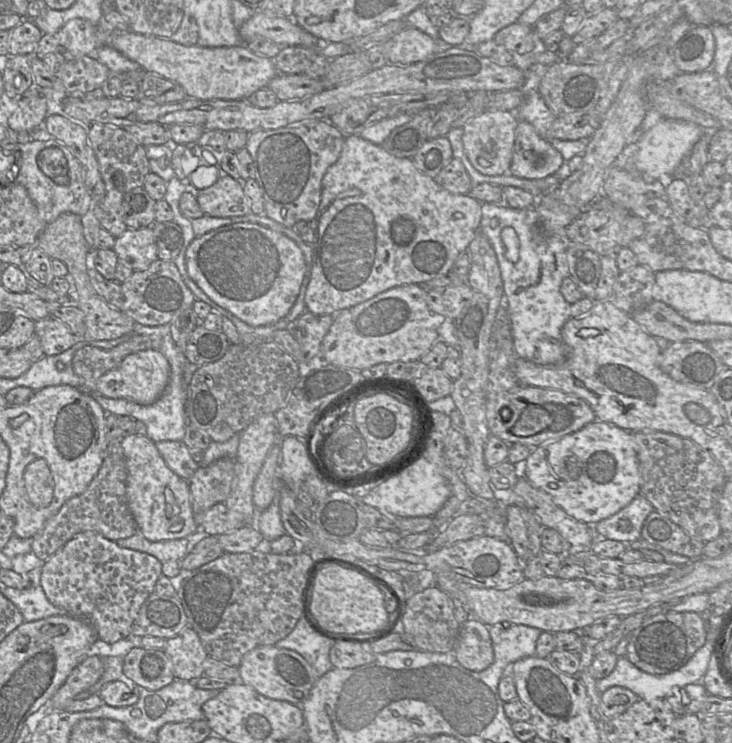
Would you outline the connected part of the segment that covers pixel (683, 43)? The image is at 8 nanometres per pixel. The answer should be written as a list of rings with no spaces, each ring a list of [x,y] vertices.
[[[693,27],[670,49],[670,55],[682,73],[709,70],[715,55],[715,39],[710,27]]]

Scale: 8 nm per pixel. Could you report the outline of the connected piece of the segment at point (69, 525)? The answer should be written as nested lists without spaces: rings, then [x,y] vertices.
[[[120,441],[109,442],[102,465],[87,489],[82,494],[69,499],[58,513],[46,522],[43,529],[32,538],[31,549],[39,559],[48,560],[67,541],[82,532],[94,531],[112,541],[125,539],[139,533],[128,506],[127,469]]]

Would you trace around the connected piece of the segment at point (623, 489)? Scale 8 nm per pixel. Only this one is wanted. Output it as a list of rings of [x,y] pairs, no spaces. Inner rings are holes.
[[[594,421],[581,430],[572,434],[566,435],[558,440],[551,441],[536,448],[531,448],[531,453],[525,461],[524,477],[536,488],[549,494],[554,503],[562,508],[568,515],[574,517],[576,520],[586,523],[588,525],[594,525],[597,522],[606,519],[624,507],[626,507],[637,495],[640,494],[641,474],[639,469],[639,463],[637,459],[637,453],[635,451],[635,443],[631,432],[619,428],[613,424],[609,424],[601,421]]]

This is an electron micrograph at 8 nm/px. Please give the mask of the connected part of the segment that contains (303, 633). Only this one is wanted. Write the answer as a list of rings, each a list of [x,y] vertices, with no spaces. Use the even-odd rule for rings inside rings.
[[[301,617],[294,629],[275,646],[300,654],[315,669],[320,678],[334,668],[329,659],[329,651],[334,644],[332,640],[315,632]]]

